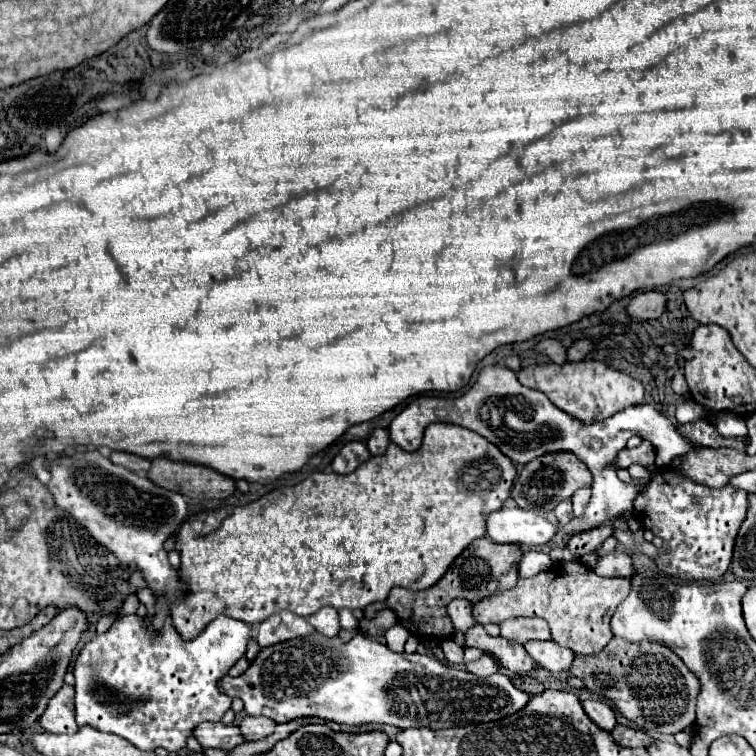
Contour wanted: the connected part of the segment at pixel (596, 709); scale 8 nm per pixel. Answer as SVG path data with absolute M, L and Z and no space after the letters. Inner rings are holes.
M585 699L583 709L593 719L593 723L603 727L605 731L611 731L615 727L615 713L607 703L603 703L599 699Z

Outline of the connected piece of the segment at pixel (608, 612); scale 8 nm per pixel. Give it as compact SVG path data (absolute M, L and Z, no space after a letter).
M557 563L535 577L519 579L513 589L501 595L473 605L473 617L481 625L503 623L509 617L541 617L549 623L555 643L569 647L577 655L595 655L611 641L609 621L629 591L629 579L599 577L581 563Z

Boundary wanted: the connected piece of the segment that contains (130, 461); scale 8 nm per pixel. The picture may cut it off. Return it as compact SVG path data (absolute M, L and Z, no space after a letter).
M115 451L115 453L111 453L111 461L115 465L127 467L133 473L137 473L137 471L145 471L147 473L151 469L151 461L149 459L143 459L143 457L137 457L137 455L129 455L129 453Z

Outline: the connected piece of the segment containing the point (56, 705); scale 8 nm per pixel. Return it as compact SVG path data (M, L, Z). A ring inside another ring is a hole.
M63 685L61 691L49 701L49 707L39 719L39 725L47 733L75 733L79 725L75 723L75 707L73 707L73 687Z

